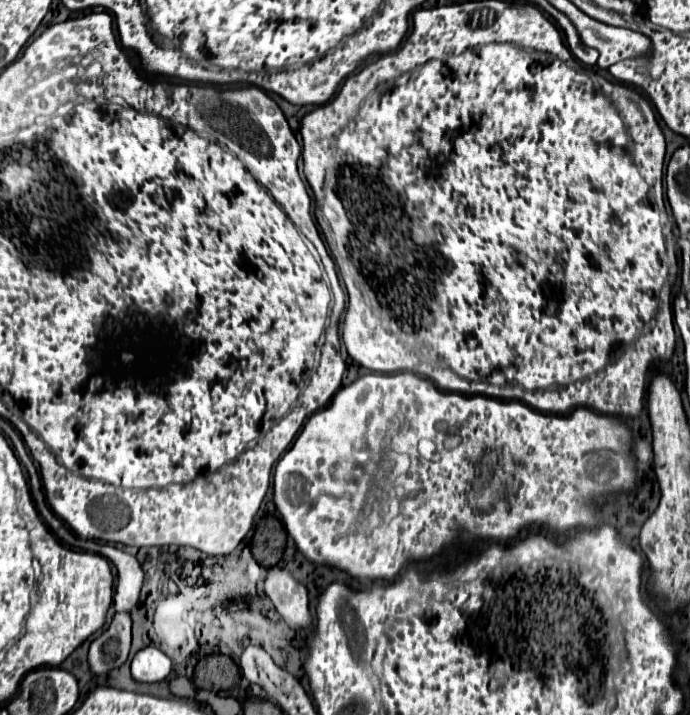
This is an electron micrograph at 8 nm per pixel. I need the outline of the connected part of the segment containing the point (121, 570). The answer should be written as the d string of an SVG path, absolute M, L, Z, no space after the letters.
M68 531L68 545L82 549L82 551L104 555L106 559L110 559L116 565L118 585L116 585L116 595L114 595L114 607L118 613L130 613L138 605L140 589L144 583L144 571L138 565L134 555L130 555L130 553L118 549L116 545L110 545L110 543L84 541L70 531Z

